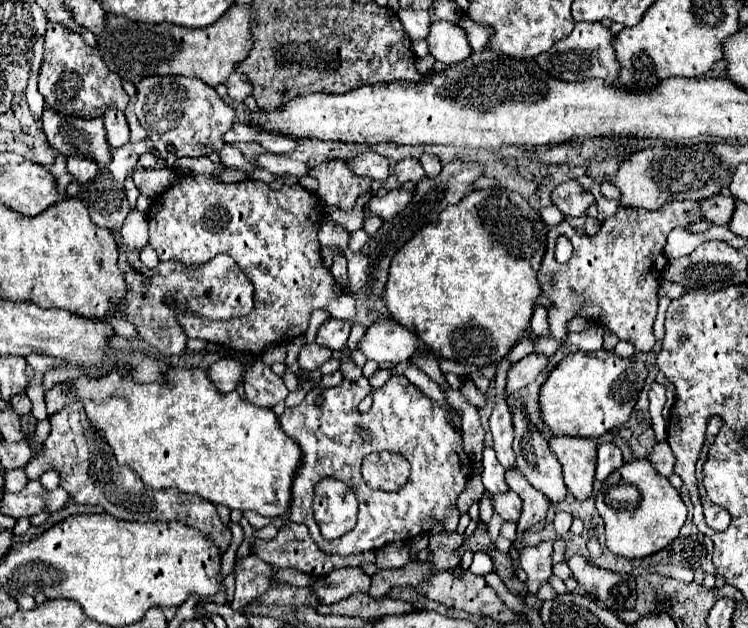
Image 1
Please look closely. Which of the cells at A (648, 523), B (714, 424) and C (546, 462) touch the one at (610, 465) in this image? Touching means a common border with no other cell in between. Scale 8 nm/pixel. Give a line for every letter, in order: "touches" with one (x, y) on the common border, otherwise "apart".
A: touches (610, 473)
B: apart
C: apart

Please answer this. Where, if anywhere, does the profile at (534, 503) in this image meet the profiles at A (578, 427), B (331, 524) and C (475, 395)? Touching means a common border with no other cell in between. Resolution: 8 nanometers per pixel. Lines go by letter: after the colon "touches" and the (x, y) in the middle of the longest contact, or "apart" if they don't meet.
A: apart
B: apart
C: apart

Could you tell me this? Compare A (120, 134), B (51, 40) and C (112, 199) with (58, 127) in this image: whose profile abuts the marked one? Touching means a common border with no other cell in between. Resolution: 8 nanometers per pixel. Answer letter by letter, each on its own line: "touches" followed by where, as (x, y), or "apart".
A: touches (105, 133)
B: touches (70, 115)
C: touches (110, 160)

